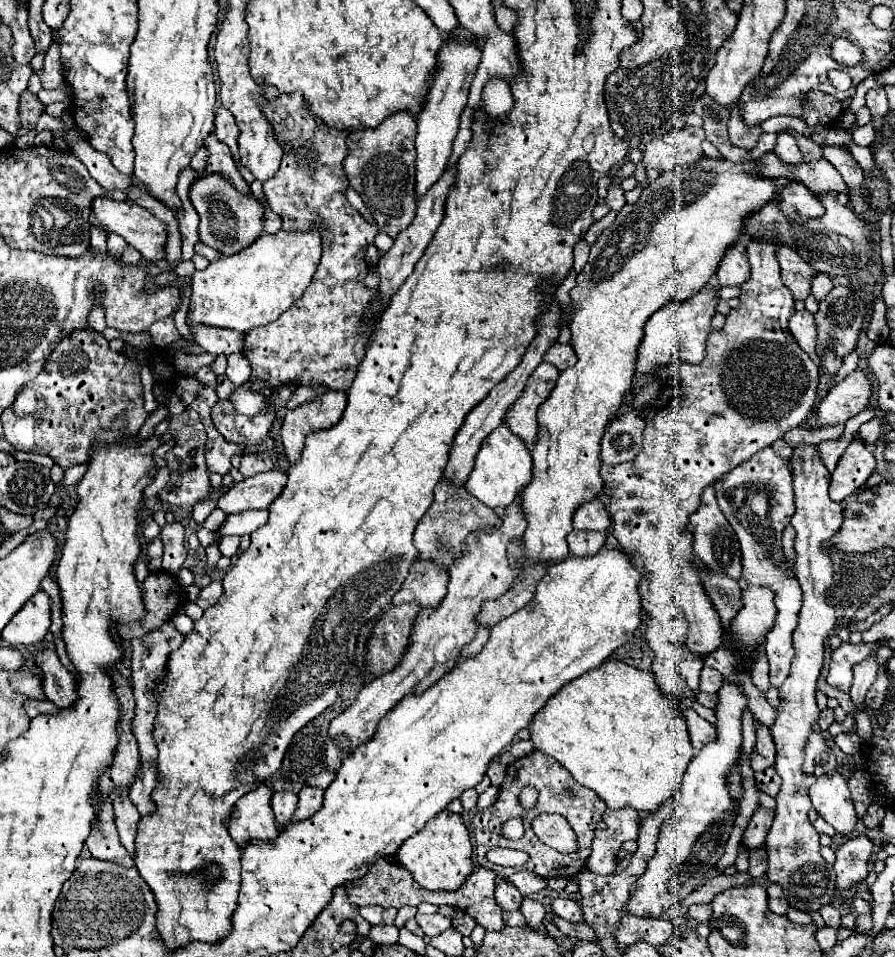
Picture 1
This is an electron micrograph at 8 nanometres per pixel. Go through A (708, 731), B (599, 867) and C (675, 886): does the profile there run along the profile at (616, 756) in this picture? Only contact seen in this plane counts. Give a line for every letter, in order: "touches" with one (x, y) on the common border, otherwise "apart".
A: touches (688, 732)
B: touches (624, 807)
C: touches (685, 771)

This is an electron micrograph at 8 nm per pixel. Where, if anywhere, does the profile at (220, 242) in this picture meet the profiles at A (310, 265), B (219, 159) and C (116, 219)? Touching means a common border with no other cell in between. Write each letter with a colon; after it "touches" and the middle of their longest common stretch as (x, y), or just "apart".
A: touches (243, 247)
B: touches (229, 183)
C: apart

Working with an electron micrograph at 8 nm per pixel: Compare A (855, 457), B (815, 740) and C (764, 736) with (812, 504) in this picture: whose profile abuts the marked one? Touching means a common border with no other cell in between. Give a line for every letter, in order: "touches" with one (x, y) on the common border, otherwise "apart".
A: touches (828, 492)
B: touches (804, 756)
C: touches (774, 745)

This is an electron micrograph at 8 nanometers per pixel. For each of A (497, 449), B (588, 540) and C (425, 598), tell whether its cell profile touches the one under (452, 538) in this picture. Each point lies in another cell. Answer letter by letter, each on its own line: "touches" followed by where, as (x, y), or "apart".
A: touches (477, 499)
B: apart
C: touches (434, 561)

